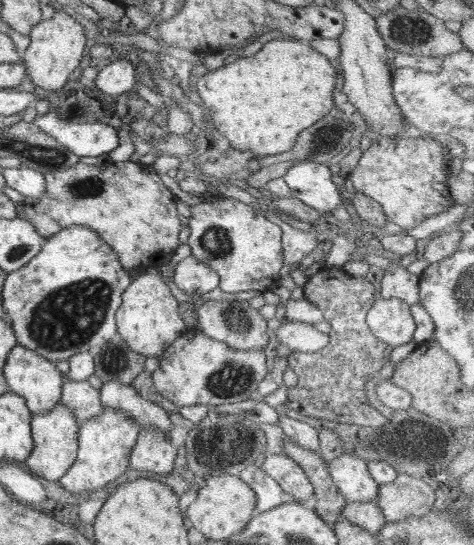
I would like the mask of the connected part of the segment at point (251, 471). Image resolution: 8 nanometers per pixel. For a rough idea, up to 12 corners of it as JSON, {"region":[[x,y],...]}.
{"region":[[247,466],[239,476],[256,494],[260,512],[287,500],[281,485],[261,466]]}

